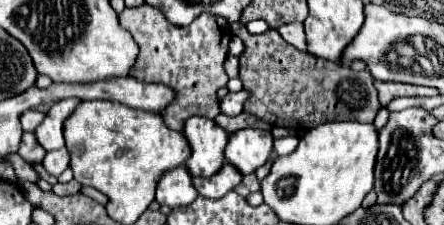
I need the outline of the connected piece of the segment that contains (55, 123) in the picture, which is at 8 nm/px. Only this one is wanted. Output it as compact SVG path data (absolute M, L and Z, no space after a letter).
M79 99L55 101L55 103L51 105L51 109L47 111L45 119L37 125L35 137L37 137L37 143L39 143L45 151L65 147L63 121L67 119L67 115L71 115L71 111L77 107L77 103L79 103Z

